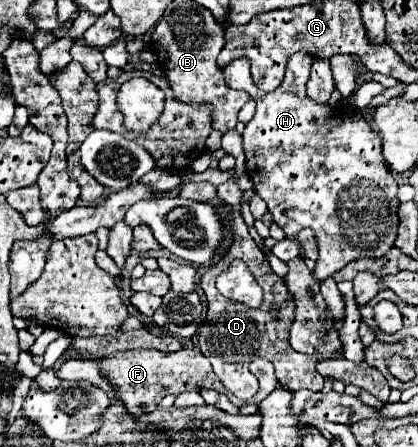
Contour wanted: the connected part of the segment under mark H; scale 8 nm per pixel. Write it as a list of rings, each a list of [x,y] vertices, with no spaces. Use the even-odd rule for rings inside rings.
[[[296,52],[288,58],[288,66],[286,66],[286,74],[284,74],[284,80],[282,84],[274,90],[274,92],[262,92],[260,88],[256,88],[256,84],[252,82],[252,76],[250,76],[250,66],[248,66],[248,58],[240,56],[240,58],[234,58],[226,68],[224,68],[224,76],[226,76],[226,84],[230,88],[236,88],[236,90],[246,90],[254,100],[256,100],[256,114],[254,118],[246,124],[244,128],[244,152],[246,152],[246,170],[248,170],[248,176],[250,180],[254,182],[254,190],[256,194],[268,204],[268,212],[274,216],[274,222],[284,230],[286,236],[294,236],[298,234],[302,228],[312,228],[314,230],[314,236],[316,236],[316,244],[318,244],[318,250],[320,250],[320,258],[318,258],[318,266],[314,268],[314,278],[318,282],[324,282],[326,278],[334,276],[338,270],[342,270],[348,262],[356,260],[356,258],[382,258],[396,242],[396,230],[400,226],[400,218],[396,214],[396,208],[400,206],[400,200],[396,198],[398,194],[398,184],[392,176],[392,172],[384,166],[384,158],[382,158],[382,142],[380,142],[380,136],[370,128],[370,122],[356,112],[356,108],[352,108],[346,100],[340,100],[336,106],[330,106],[330,104],[318,104],[318,102],[312,102],[312,98],[308,98],[306,94],[306,82],[308,82],[308,76],[310,76],[310,66],[312,66],[314,58],[310,54],[304,54],[304,52]]]

